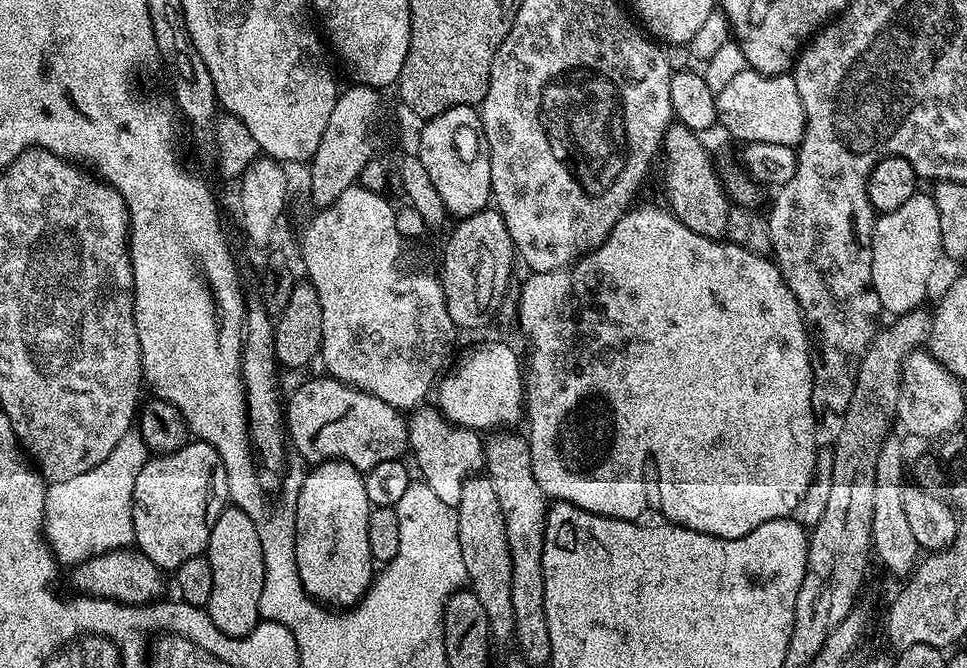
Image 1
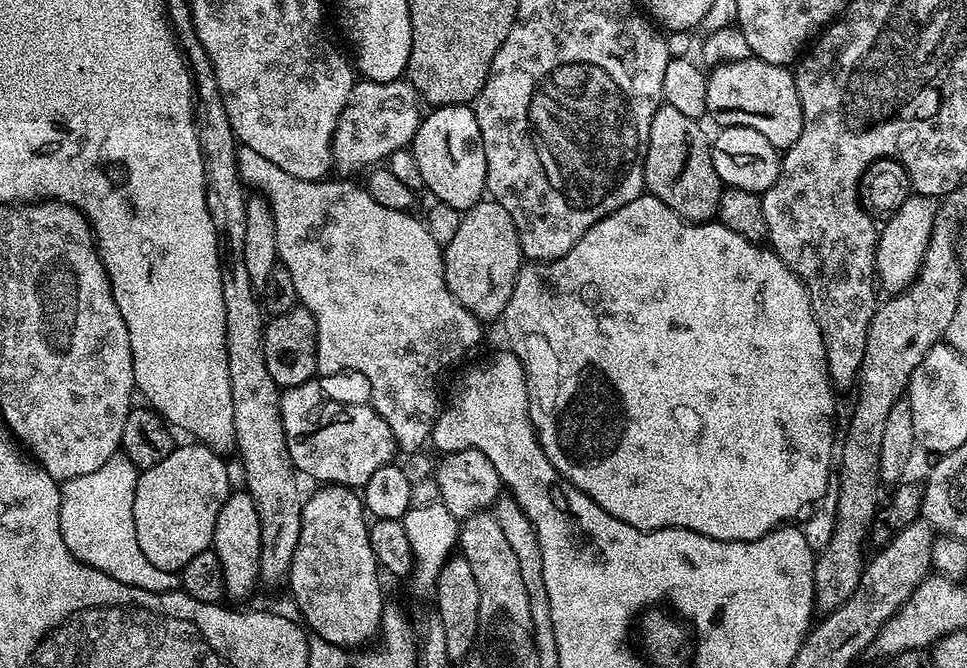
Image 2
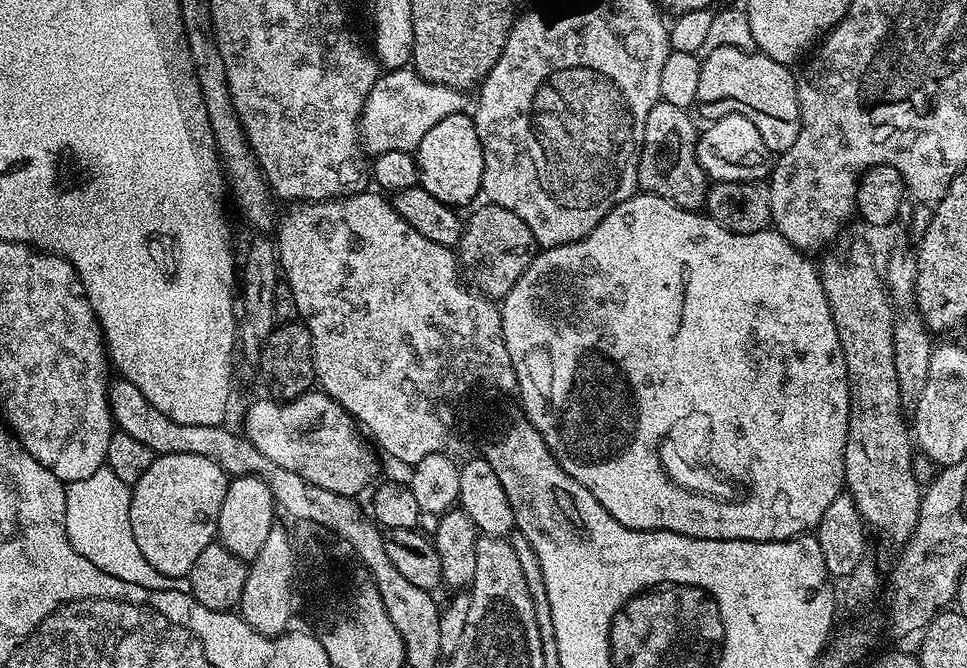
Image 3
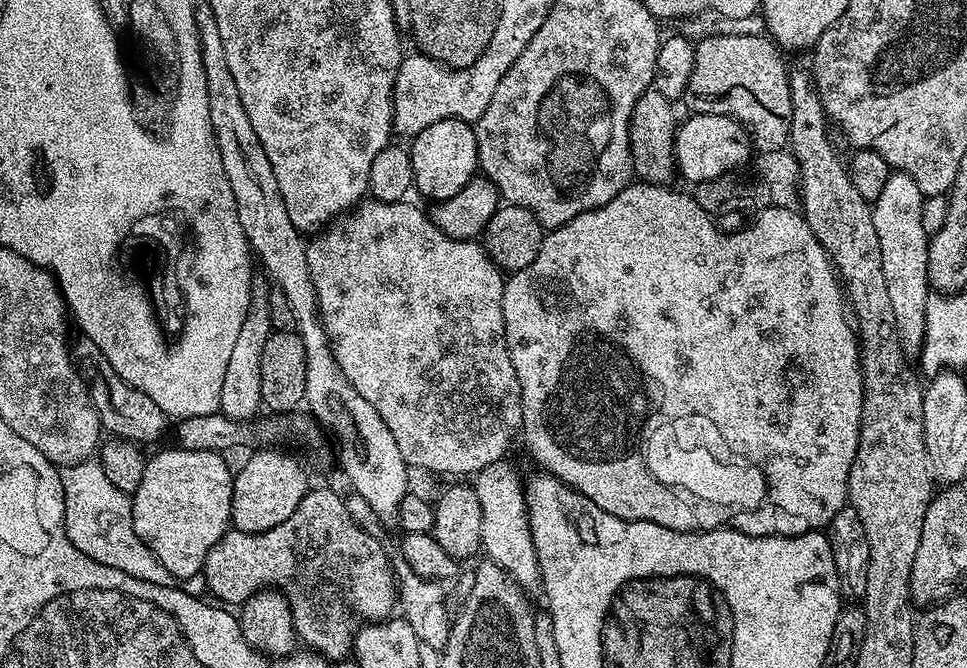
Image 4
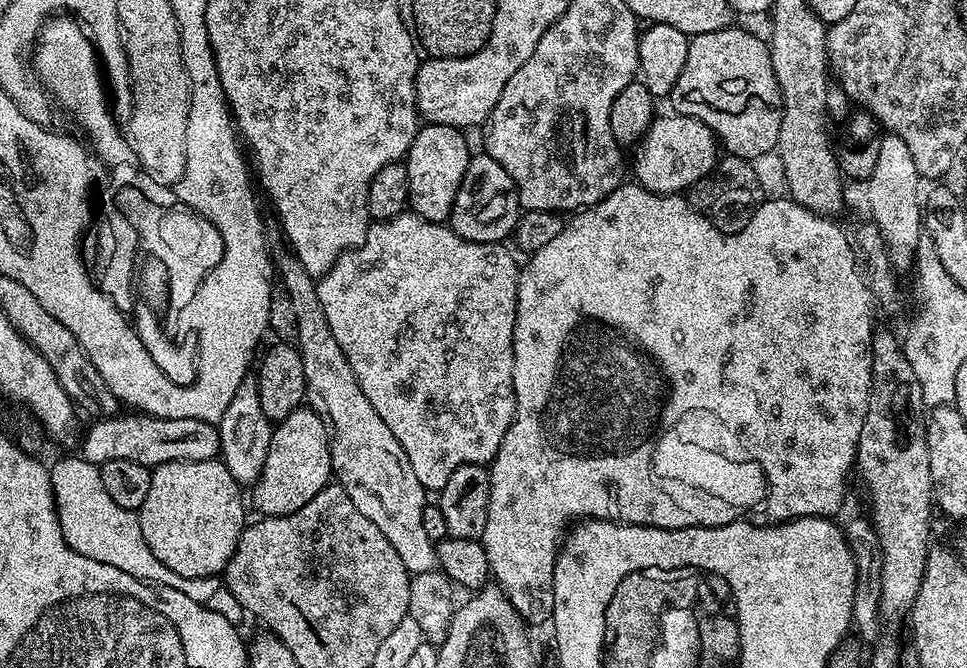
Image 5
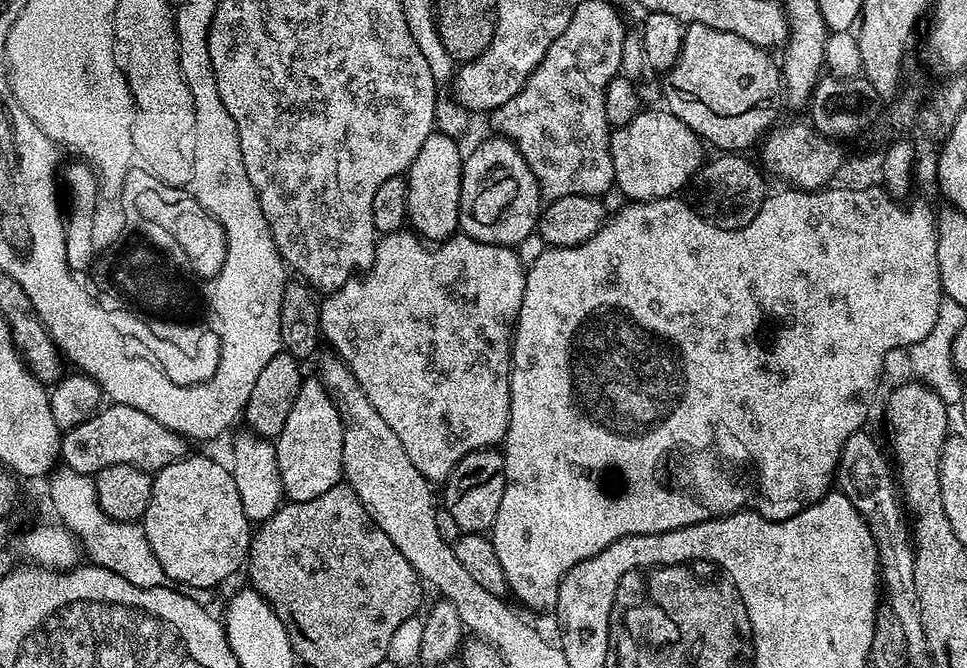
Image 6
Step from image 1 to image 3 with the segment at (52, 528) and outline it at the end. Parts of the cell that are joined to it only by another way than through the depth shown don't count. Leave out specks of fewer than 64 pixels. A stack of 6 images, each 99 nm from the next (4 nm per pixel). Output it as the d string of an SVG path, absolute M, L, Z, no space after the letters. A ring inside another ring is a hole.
M106 466L94 470L90 478L73 480L65 487L66 494L66 534L70 546L82 554L82 558L94 562L98 570L122 578L122 582L134 582L134 586L146 586L146 590L170 590L171 592L190 593L187 576L167 576L154 570L150 562L134 542L134 530L130 530L130 498L132 490L129 484L122 482L114 470Z

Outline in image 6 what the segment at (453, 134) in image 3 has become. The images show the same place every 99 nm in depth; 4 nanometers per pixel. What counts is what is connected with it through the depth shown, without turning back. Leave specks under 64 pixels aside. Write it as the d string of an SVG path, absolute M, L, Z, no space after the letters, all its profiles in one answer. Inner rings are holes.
M439 130L433 131L418 158L408 167L408 219L411 231L428 242L449 240L460 226L460 183L462 182L462 151L455 139Z

